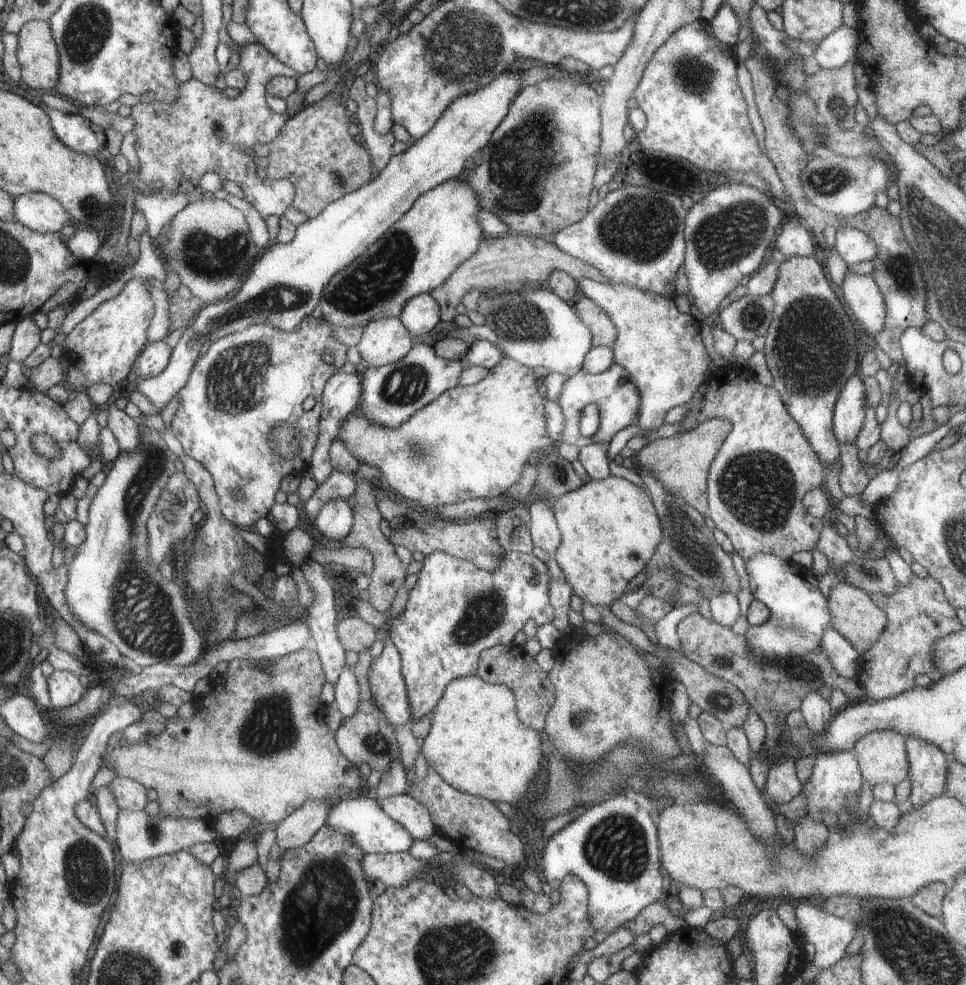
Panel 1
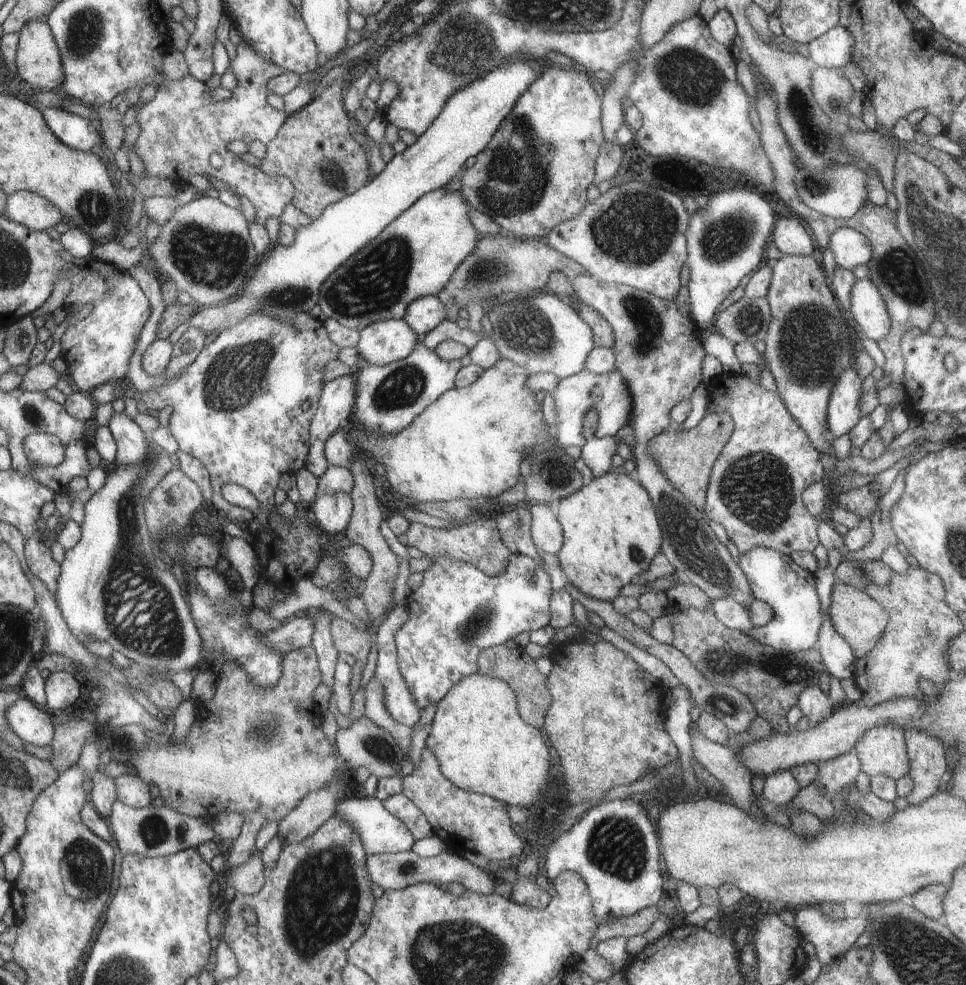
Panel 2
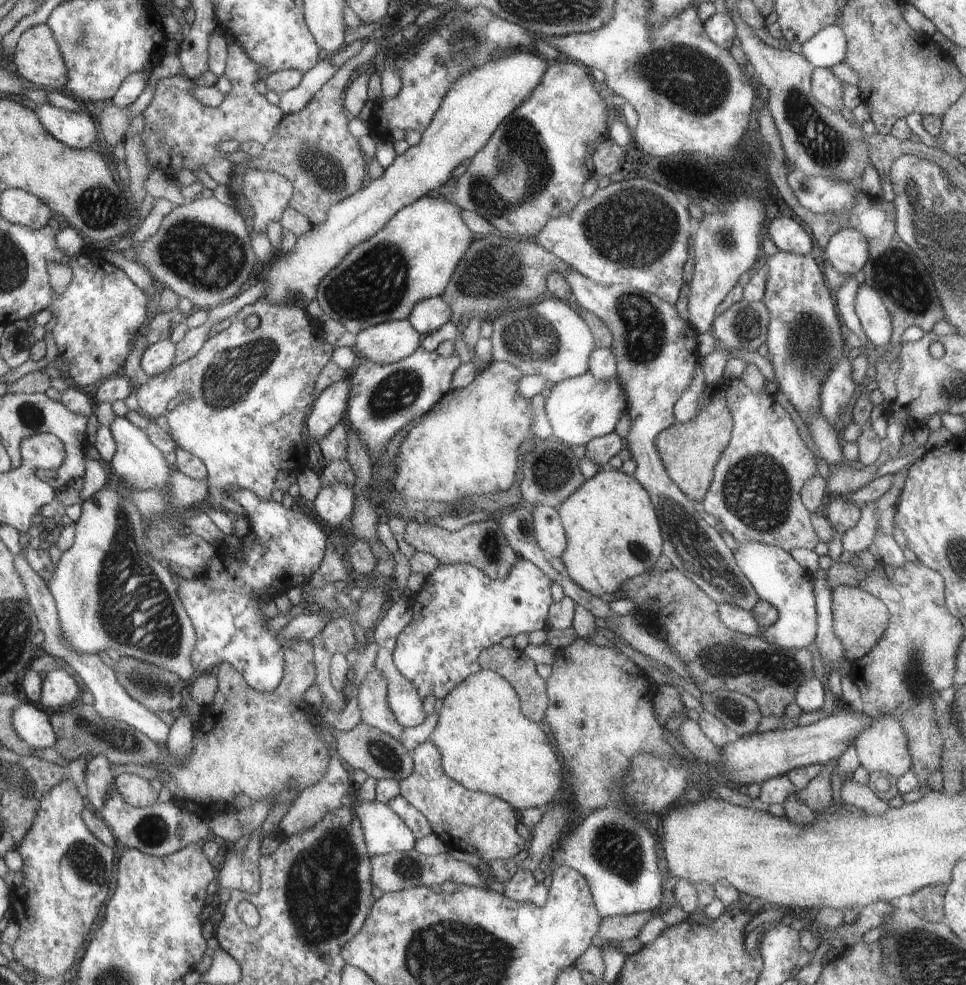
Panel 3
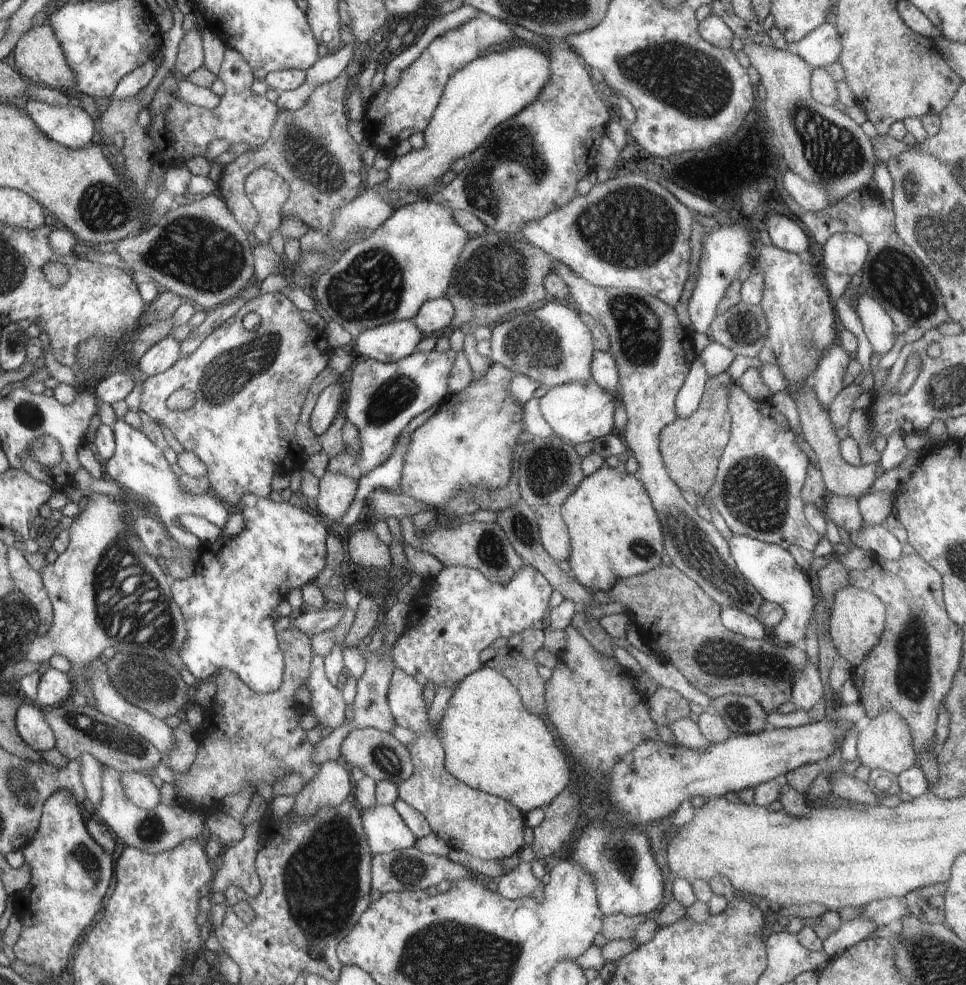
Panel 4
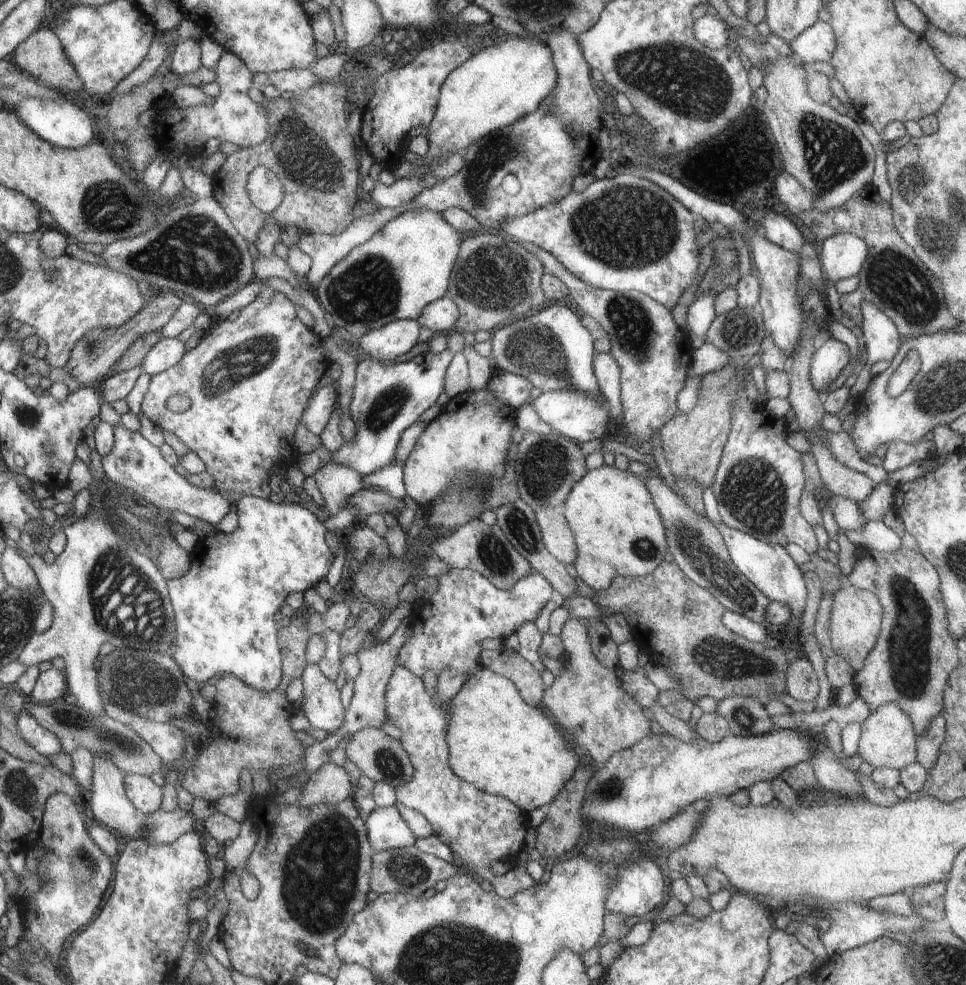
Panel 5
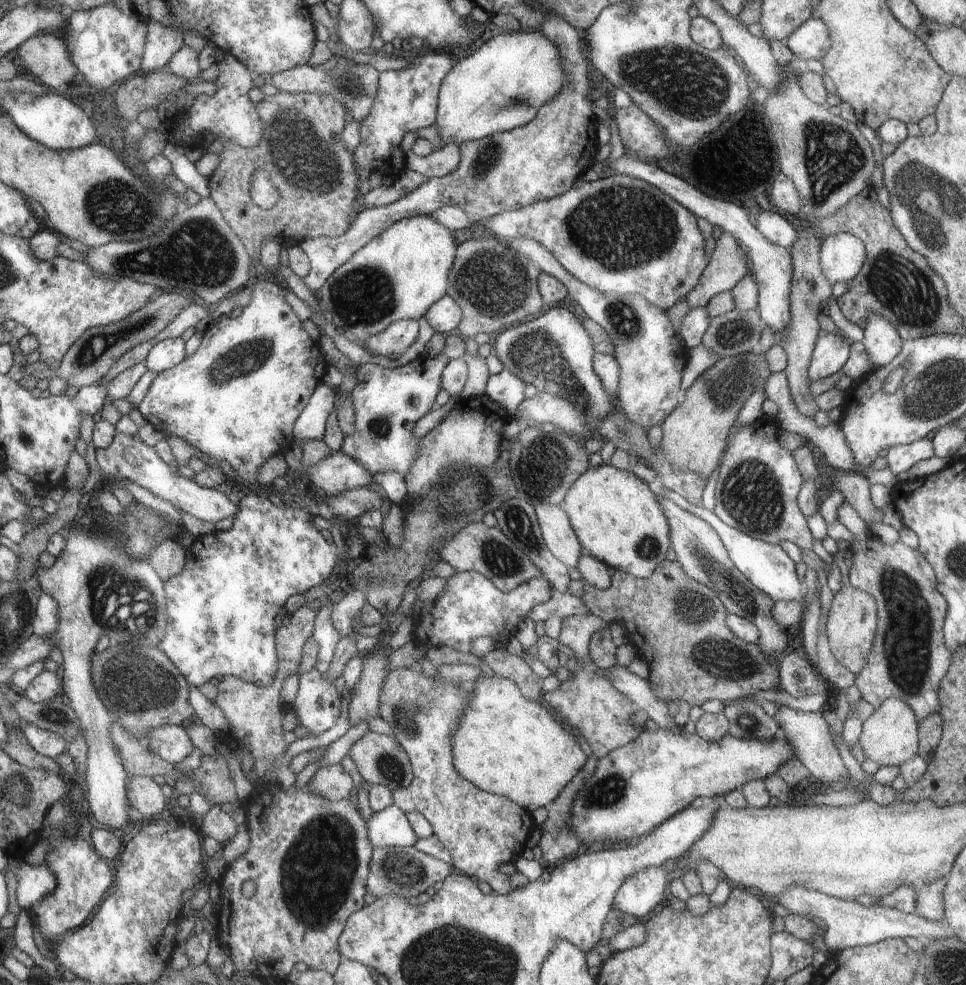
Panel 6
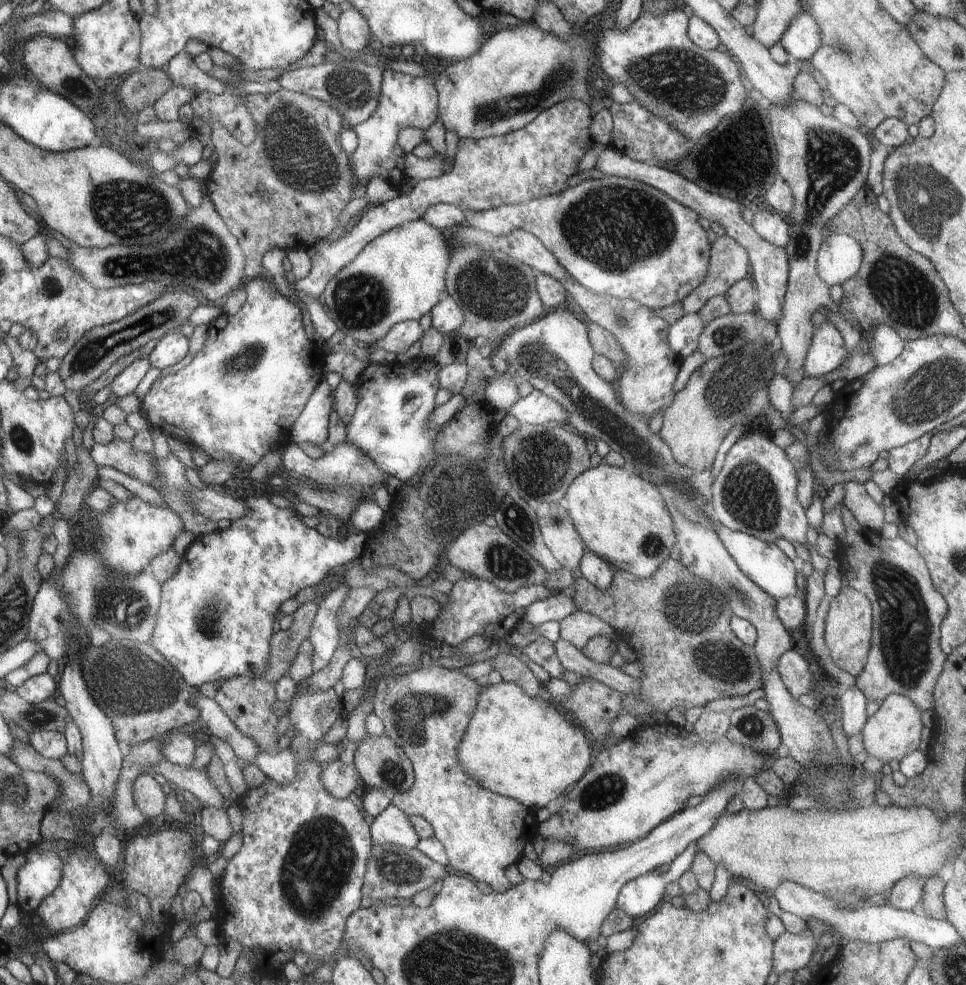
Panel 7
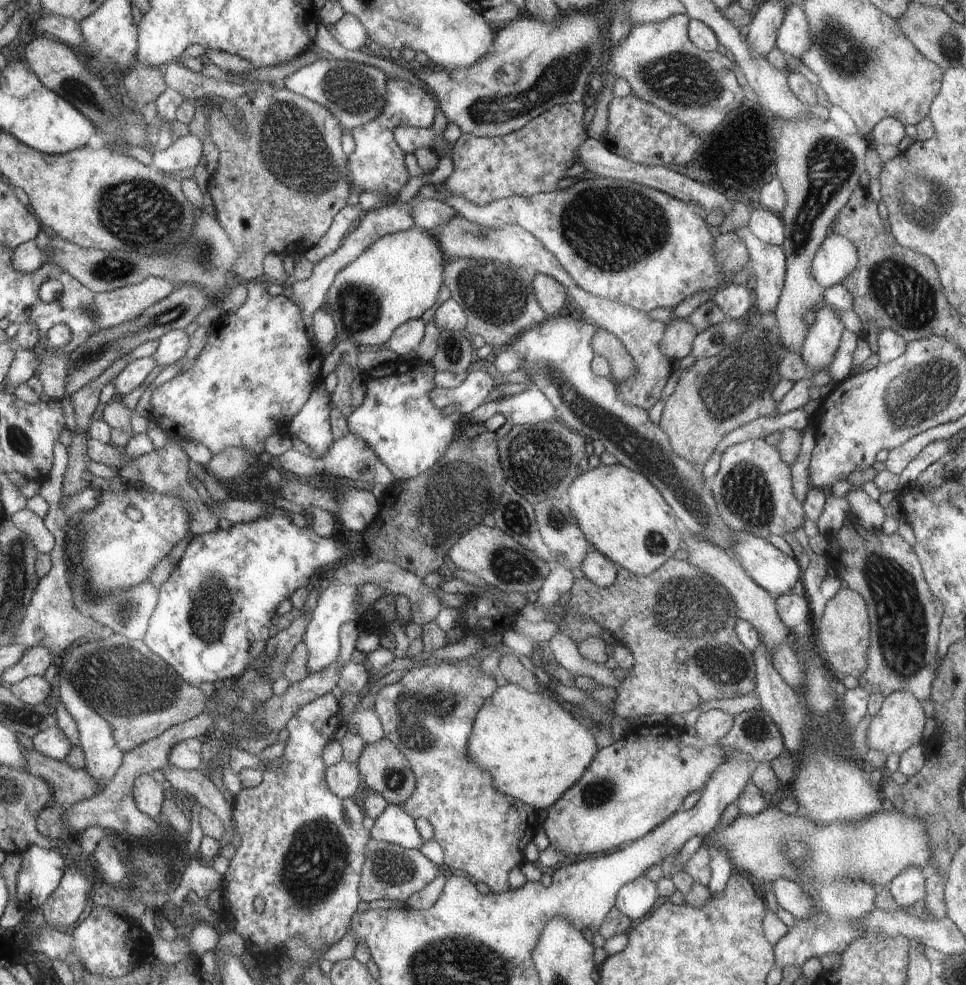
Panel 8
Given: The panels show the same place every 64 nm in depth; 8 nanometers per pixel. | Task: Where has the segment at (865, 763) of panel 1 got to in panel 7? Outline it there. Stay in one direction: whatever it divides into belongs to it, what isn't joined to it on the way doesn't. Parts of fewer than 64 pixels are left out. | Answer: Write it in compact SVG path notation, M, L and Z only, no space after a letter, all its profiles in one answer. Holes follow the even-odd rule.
M895 693L889 695L887 700L881 703L878 712L867 718L862 730L862 740L868 755L882 760L885 764L889 764L892 760L900 763L904 756L919 750L924 728L922 713L920 706L914 704L910 698Z

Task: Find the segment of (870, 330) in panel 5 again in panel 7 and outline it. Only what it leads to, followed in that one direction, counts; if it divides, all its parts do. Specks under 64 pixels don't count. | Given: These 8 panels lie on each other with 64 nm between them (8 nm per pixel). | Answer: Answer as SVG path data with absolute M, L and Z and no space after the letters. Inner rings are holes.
M880 324L872 333L865 332L864 338L870 344L870 352L874 356L876 365L890 364L902 354L905 341L888 326Z

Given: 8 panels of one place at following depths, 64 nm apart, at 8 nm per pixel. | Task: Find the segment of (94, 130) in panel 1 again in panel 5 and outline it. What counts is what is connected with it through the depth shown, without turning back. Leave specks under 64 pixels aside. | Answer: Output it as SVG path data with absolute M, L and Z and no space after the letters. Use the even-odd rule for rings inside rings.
M34 97L23 98L15 105L15 111L38 136L45 141L50 141L53 145L58 145L60 148L77 149L86 146L94 136L92 120L88 118L88 114L64 97L52 102L35 99Z

